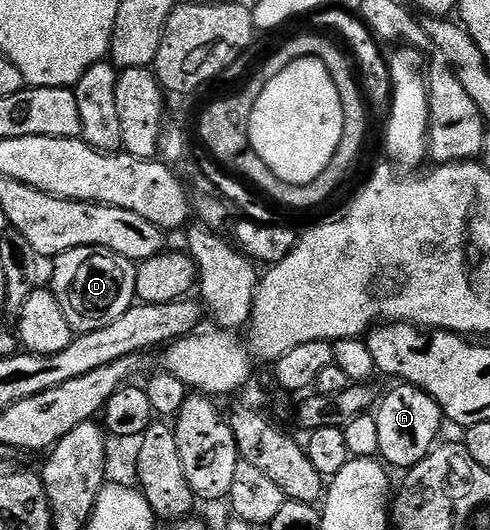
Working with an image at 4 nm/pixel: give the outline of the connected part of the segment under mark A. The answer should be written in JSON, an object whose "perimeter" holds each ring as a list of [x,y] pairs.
{"perimeter":[[[411,381],[399,386],[403,387],[393,388],[384,399],[382,396],[378,400],[377,410],[374,412],[377,421],[377,441],[379,455],[386,464],[392,468],[395,466],[410,469],[416,467],[429,452],[435,450],[440,442],[439,434],[443,431],[445,416],[438,399],[434,399],[422,387]]]}

